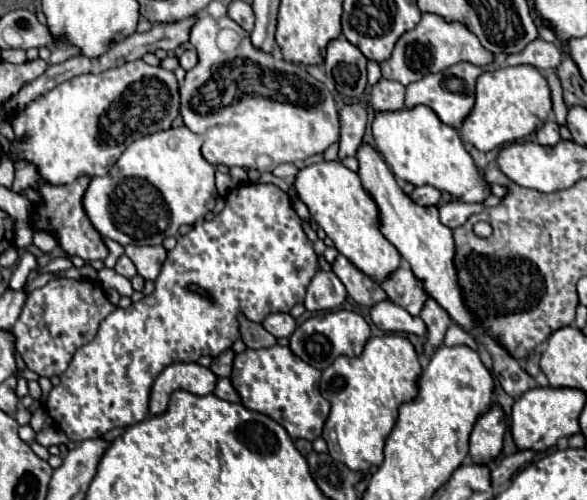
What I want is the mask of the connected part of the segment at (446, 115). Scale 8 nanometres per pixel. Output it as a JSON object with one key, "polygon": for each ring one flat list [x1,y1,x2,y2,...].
{"polygon":[[458,62,458,64,450,66,448,70,444,70,440,74,428,74,420,82,412,82,412,84,406,86,406,106,414,108,418,104,424,104,424,106,432,108,444,124,450,124,450,126,458,128,464,122,464,118,470,114,472,106,474,106,474,84,476,84,476,78,484,70,490,70,490,68,492,66,478,68,478,66,468,64,468,62]]}

